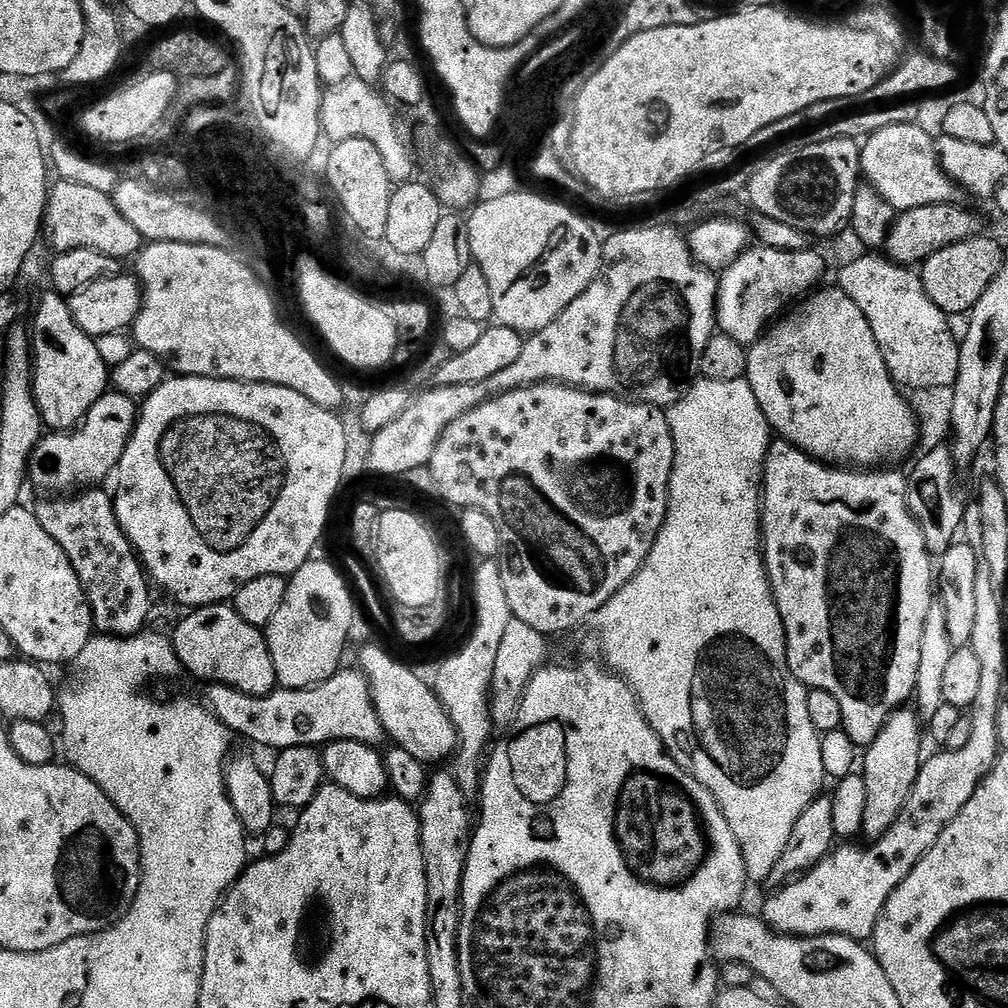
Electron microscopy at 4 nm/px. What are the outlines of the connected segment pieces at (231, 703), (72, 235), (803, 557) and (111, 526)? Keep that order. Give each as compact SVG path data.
M341 667L326 682L313 688L281 688L265 696L242 694L242 690L213 683L208 692L207 707L237 737L245 736L264 748L316 748L336 740L353 740L380 746L386 740L378 710L372 701L368 677L355 667Z
M57 179L48 194L48 209L44 211L43 235L53 253L89 248L98 250L113 262L135 257L142 247L138 230L114 206L111 195L84 186L81 182Z
M779 438L773 439L769 444L764 459L760 538L764 553L764 569L768 572L774 602L778 606L778 614L782 614L784 623L788 665L794 678L805 688L830 690L830 694L838 698L844 719L843 731L847 732L849 738L858 746L872 744L892 713L901 711L907 705L904 703L907 700L909 703L913 699L918 682L918 661L922 658L922 630L926 626L926 614L934 603L934 560L926 546L926 538L922 538L918 522L908 509L909 477L896 471L900 470L857 470L852 466L833 466L813 460L802 449Z
M93 486L63 498L52 498L49 504L35 505L34 511L38 522L42 522L42 530L70 558L70 566L74 566L74 574L78 574L78 582L82 582L82 590L92 607L93 625L104 634L130 636L145 631L144 623L152 612L150 580L118 522L113 497L100 490Z

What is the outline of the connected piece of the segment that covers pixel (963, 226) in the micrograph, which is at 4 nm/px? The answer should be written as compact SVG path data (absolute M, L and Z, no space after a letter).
M959 203L918 206L914 210L899 213L888 232L886 256L893 264L916 266L928 259L930 254L950 246L954 242L969 240L985 231L984 220Z

